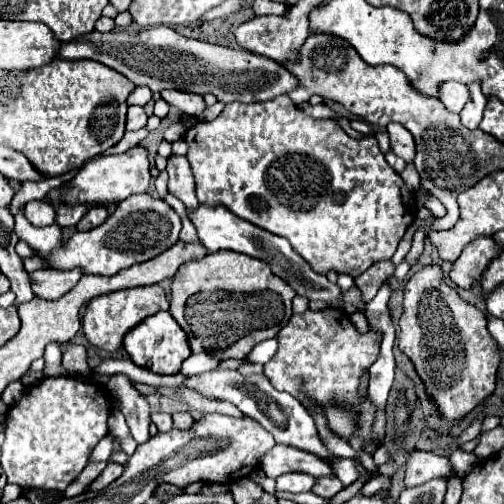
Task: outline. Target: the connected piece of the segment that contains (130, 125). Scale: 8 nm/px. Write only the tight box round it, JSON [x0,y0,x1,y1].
[127,105,145,131]

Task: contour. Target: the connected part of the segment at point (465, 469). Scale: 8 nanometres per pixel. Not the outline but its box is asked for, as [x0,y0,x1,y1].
[451,449,479,479]

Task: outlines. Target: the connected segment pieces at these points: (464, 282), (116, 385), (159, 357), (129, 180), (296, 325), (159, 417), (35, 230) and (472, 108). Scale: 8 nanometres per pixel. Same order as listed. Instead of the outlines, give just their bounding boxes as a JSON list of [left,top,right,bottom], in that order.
[[449,237,501,287],[107,375,151,443],[123,311,191,375],[63,145,149,203],[265,309,379,439],[151,413,173,433],[15,211,63,253],[461,81,487,129]]

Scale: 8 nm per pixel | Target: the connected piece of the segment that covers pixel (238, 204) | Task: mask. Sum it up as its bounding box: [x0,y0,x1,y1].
[185,95,417,277]

